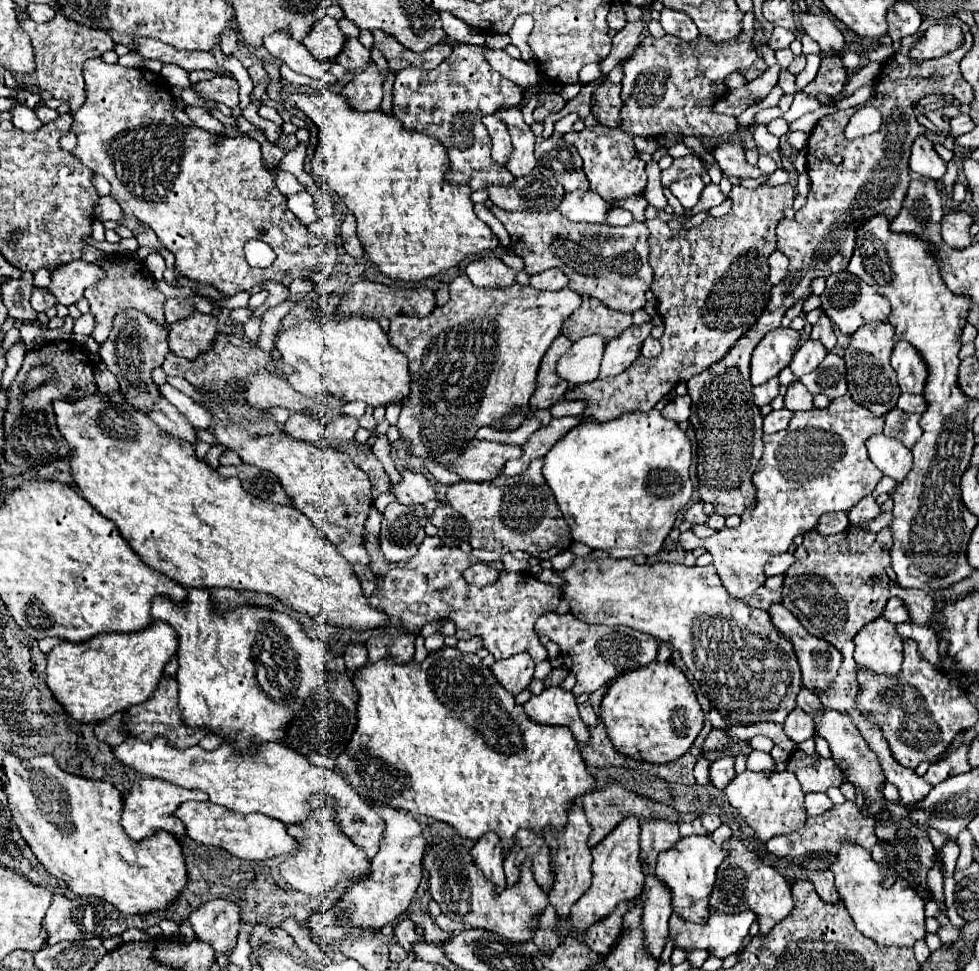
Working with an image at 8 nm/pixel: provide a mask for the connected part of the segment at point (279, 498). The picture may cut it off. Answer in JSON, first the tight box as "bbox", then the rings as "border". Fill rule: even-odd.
{"bbox":[218,464,290,504],"border":[[[238,464],[238,466],[220,466],[218,472],[222,472],[224,478],[232,476],[240,478],[242,488],[260,500],[270,500],[274,504],[290,504],[290,498],[282,492],[278,478],[268,470],[264,472],[250,464]]]}

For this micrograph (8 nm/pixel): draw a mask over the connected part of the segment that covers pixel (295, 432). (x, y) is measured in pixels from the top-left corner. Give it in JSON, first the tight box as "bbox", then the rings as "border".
{"bbox":[284,414,324,442],"border":[[[290,414],[288,422],[284,424],[284,432],[300,442],[318,442],[324,434],[324,426],[310,414]]]}

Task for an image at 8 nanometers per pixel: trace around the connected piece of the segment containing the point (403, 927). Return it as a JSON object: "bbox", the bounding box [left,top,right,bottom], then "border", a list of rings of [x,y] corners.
{"bbox":[394,918,426,954],"border":[[[404,918],[404,920],[400,920],[400,922],[396,924],[394,934],[396,934],[398,944],[400,944],[400,946],[402,946],[402,948],[404,948],[408,954],[414,954],[414,952],[410,950],[410,946],[412,946],[414,942],[426,942],[426,940],[424,940],[424,936],[416,932],[414,922],[410,922],[408,918]]]}

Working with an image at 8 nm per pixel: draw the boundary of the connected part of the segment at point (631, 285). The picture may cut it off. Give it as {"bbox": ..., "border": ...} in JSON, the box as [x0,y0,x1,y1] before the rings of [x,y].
{"bbox":[490,206,654,312],"border":[[[498,206],[490,210],[510,234],[510,252],[524,260],[528,276],[548,268],[558,268],[568,278],[568,288],[578,294],[590,294],[612,310],[636,312],[644,306],[646,290],[654,280],[654,270],[648,264],[648,228],[642,222],[628,226],[570,222],[558,210],[548,214],[538,212],[506,212]]]}

